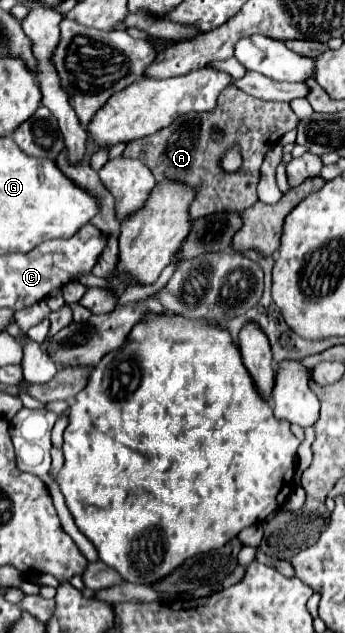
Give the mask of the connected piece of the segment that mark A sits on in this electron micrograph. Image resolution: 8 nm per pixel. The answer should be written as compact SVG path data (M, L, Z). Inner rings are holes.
M226 87L222 91L222 95L218 97L218 103L212 111L208 113L198 113L198 115L182 115L178 117L170 127L146 137L146 139L138 139L138 141L130 141L122 153L122 157L132 157L132 159L140 159L142 163L146 163L146 167L150 167L150 171L156 177L156 183L160 183L162 179L174 179L186 185L192 185L196 189L196 197L190 203L190 217L204 217L210 213L218 213L218 211L228 211L228 209L236 209L236 211L244 211L248 207L252 207L258 201L256 195L256 185L260 179L260 165L264 161L264 155L278 145L278 139L286 133L292 131L298 125L298 117L294 115L294 111L290 109L288 103L274 103L274 101L262 101L256 97L246 95L244 91L240 91L238 87ZM214 133L222 133L224 139L222 141L214 141L212 135ZM232 145L240 145L242 147L242 169L238 173L224 173L220 169L220 155L232 147Z

